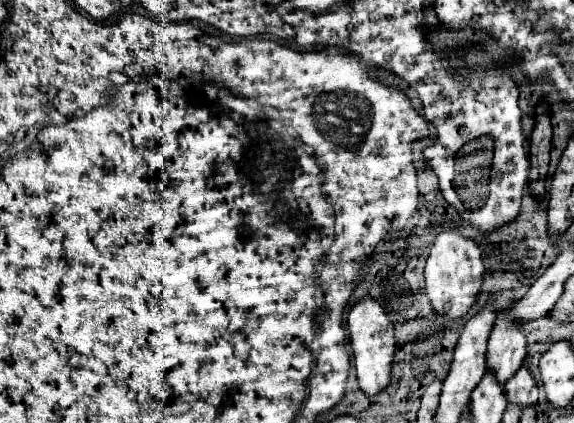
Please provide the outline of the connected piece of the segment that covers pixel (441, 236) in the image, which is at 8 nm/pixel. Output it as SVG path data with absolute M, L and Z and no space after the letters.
M444 225L436 235L436 241L426 259L426 295L434 311L442 313L448 319L460 319L462 315L466 315L482 287L482 277L484 263L478 245L472 239L462 237L458 227Z

